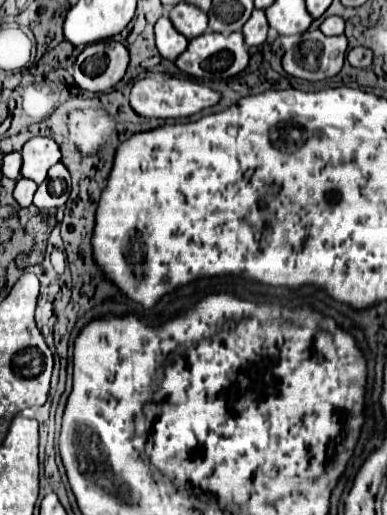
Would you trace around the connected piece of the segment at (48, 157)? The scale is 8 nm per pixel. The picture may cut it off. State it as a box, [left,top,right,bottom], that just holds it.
[22,138,60,184]

